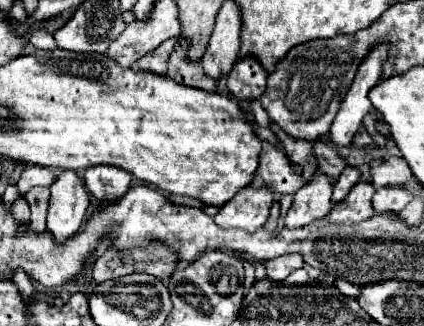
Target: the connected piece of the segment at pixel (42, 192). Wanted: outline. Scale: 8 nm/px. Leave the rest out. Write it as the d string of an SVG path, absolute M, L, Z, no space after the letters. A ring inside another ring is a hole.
M33 186L25 194L29 208L31 208L31 230L33 232L43 232L45 230L45 214L47 214L47 204L49 204L49 188L45 186Z

